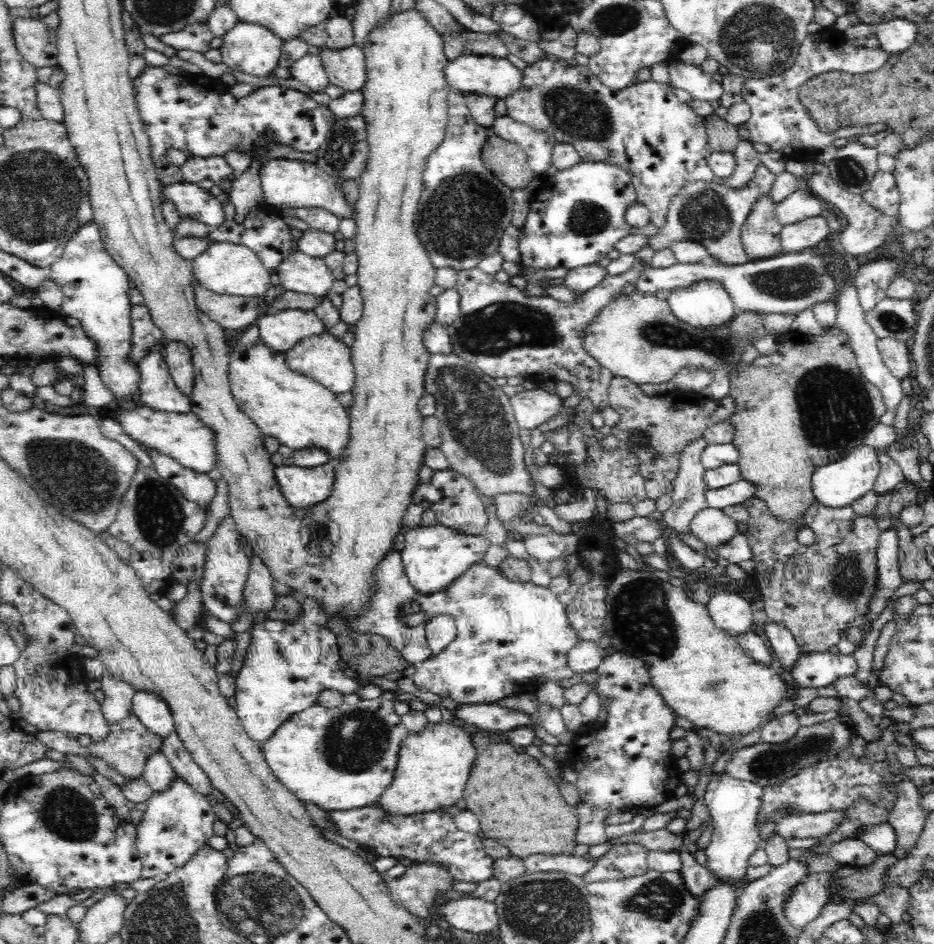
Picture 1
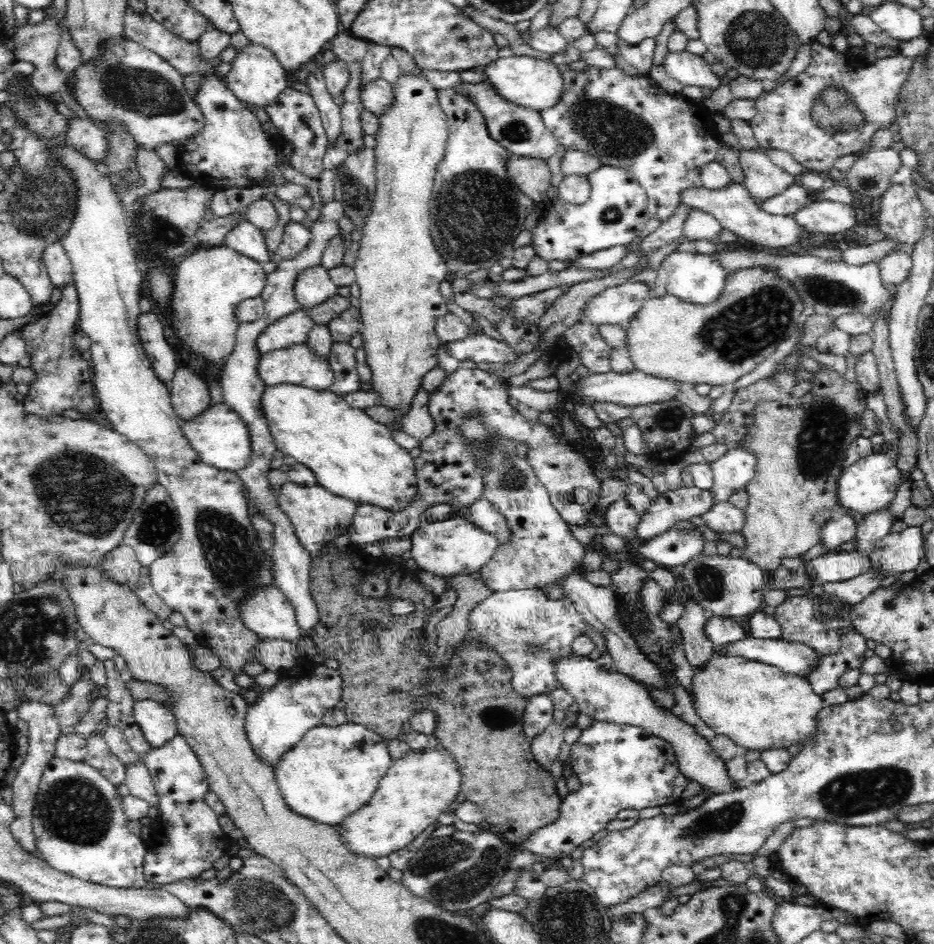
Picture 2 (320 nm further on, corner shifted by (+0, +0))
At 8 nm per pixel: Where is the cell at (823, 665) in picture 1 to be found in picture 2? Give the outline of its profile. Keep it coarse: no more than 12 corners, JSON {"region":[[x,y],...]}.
{"region":[[744,637],[719,652],[807,678],[824,655],[804,644]]}

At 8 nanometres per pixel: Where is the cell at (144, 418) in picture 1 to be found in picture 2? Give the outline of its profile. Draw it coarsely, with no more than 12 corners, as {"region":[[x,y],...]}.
{"region":[[225,403],[179,420],[202,462],[250,464],[248,425]]}

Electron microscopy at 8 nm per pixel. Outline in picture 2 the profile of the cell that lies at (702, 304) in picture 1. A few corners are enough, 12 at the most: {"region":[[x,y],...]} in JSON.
{"region":[[673,251],[655,284],[684,301],[716,300],[728,272],[711,254]]}

